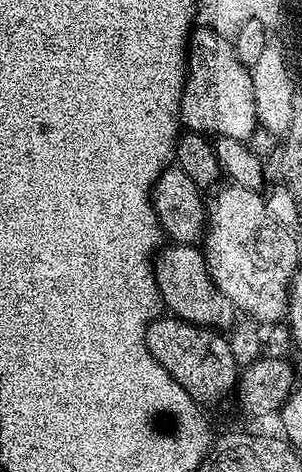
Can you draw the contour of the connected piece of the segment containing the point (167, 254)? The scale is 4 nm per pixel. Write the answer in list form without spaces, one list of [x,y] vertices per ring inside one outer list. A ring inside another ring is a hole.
[[[170,243],[156,253],[153,272],[157,276],[157,289],[161,303],[178,320],[198,324],[201,328],[229,330],[235,324],[232,302],[219,290],[205,265],[205,254],[192,244]]]

